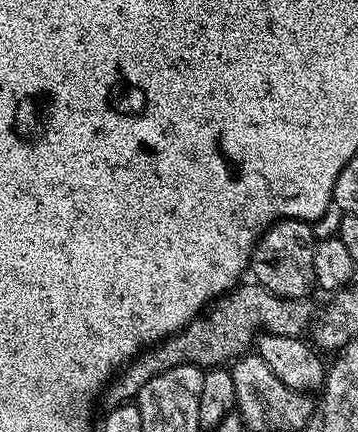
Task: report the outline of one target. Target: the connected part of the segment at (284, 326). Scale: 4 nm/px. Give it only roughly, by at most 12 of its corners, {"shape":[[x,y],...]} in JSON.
{"shape":[[254,282],[212,300],[144,348],[105,388],[108,405],[193,364],[244,355],[260,334],[302,337],[307,298]]}

